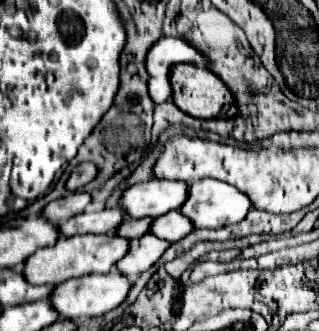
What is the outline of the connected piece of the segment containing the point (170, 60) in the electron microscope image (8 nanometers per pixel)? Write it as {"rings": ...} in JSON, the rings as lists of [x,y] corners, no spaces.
{"rings":[[[164,36],[150,48],[146,58],[146,68],[150,74],[148,90],[154,104],[164,104],[172,98],[168,72],[172,72],[176,64],[196,64],[202,68],[210,68],[208,58],[198,48],[192,48],[192,44],[188,44],[186,40]]]}

